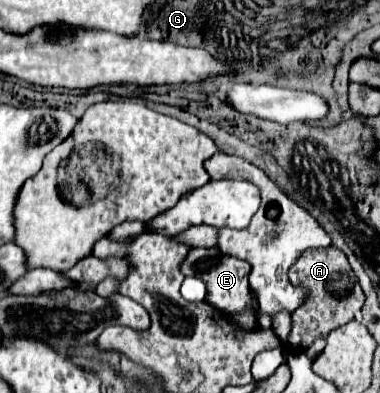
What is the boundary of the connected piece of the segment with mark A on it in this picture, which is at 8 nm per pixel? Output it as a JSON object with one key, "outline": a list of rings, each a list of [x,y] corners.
{"outline":[[[334,247],[304,251],[288,271],[288,277],[292,285],[298,285],[308,291],[304,305],[292,311],[292,333],[288,335],[288,341],[286,341],[288,349],[306,351],[318,337],[326,337],[332,329],[356,319],[358,311],[364,305],[362,289],[358,285],[354,271],[350,269],[346,255]]]}

